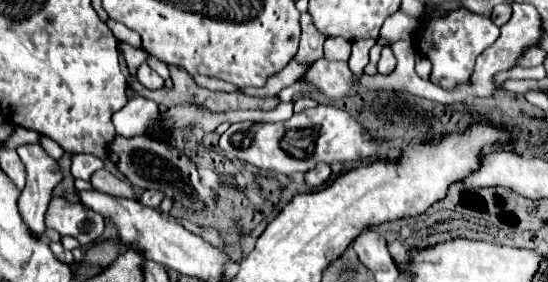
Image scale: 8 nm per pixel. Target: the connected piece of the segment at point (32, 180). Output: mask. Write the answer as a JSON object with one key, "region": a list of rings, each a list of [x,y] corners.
{"region":[[[40,143],[22,145],[16,149],[26,165],[26,187],[22,189],[18,207],[24,223],[40,237],[44,233],[44,213],[52,199],[52,189],[62,181],[62,171]]]}

